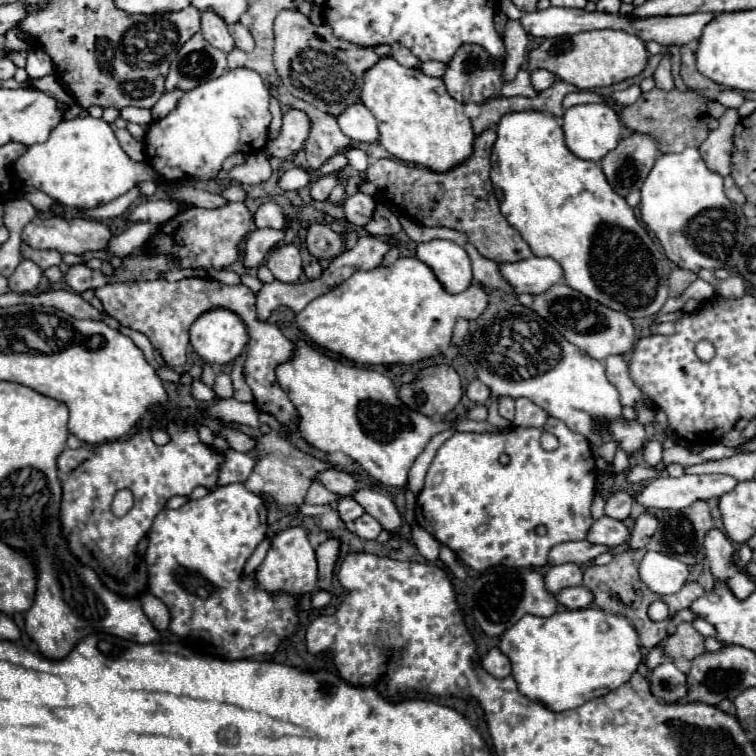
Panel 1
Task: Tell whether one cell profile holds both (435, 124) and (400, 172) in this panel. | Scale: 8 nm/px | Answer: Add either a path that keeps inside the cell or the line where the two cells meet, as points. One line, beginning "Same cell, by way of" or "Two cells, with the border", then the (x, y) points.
Two cells, with the border (393, 158), (405, 161), (406, 163), (429, 167), (434, 171), (443, 173), (463, 163), (470, 157), (477, 136)

